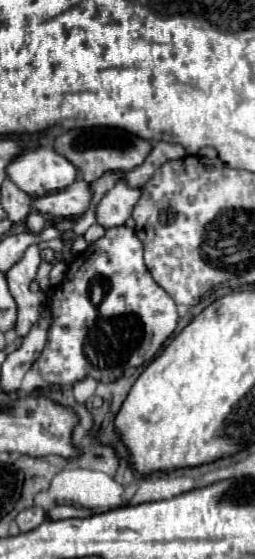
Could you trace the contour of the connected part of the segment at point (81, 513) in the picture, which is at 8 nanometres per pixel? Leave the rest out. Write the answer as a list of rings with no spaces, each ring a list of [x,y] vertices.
[[[54,506],[48,510],[48,518],[52,520],[66,520],[66,518],[88,518],[92,512],[86,508],[76,508],[76,506]]]

